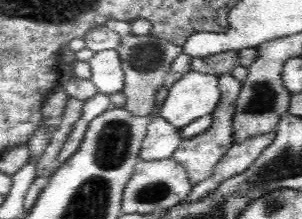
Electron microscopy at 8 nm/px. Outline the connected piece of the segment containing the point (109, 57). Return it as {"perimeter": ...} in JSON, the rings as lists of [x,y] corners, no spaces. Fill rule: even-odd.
{"perimeter":[[[105,49],[89,59],[90,80],[100,93],[112,95],[123,91],[125,79],[122,60],[116,49]]]}

